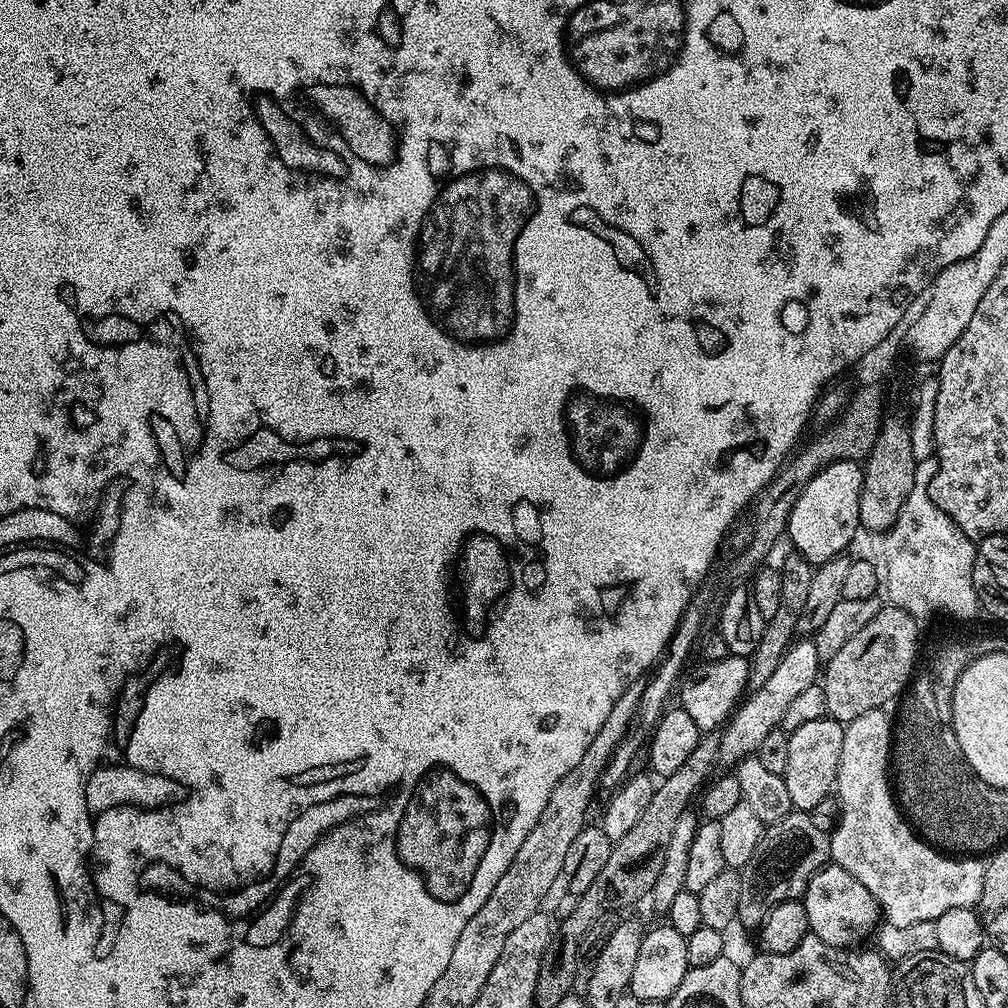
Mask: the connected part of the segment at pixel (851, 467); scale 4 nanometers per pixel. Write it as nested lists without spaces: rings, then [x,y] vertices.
[[[839,460],[833,464],[827,464],[798,494],[798,502],[790,510],[788,527],[786,529],[787,539],[792,539],[792,544],[797,553],[803,556],[809,564],[815,566],[822,562],[830,562],[830,558],[843,556],[849,551],[848,547],[852,544],[856,532],[861,531],[860,515],[858,514],[858,502],[860,501],[860,491],[864,481],[864,469],[855,460]]]

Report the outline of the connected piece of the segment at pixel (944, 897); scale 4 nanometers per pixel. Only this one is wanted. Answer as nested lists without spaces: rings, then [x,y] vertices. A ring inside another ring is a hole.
[[[875,708],[874,710],[866,710],[866,714],[854,718],[849,724],[844,725],[844,733],[842,734],[842,758],[838,758],[838,774],[836,775],[836,786],[834,789],[835,799],[840,799],[840,820],[835,821],[832,834],[832,854],[831,859],[838,865],[842,866],[842,870],[846,870],[850,874],[854,874],[854,878],[858,878],[858,882],[862,882],[862,886],[866,886],[866,890],[870,890],[870,894],[876,899],[880,906],[883,919],[894,926],[910,926],[910,922],[926,922],[927,920],[936,920],[940,915],[945,914],[948,910],[954,910],[955,907],[972,908],[979,905],[980,895],[982,894],[982,882],[984,881],[984,864],[976,858],[953,858],[951,855],[945,854],[932,847],[931,844],[925,844],[915,832],[912,831],[912,825],[904,819],[894,795],[893,785],[890,783],[890,757],[892,754],[892,726],[894,723],[891,715],[887,716],[884,708]]]

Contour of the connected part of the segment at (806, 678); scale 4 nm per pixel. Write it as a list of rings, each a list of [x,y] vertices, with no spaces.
[[[800,638],[793,642],[788,647],[788,652],[782,658],[782,662],[778,662],[774,674],[770,674],[770,679],[763,686],[751,689],[747,693],[746,699],[740,702],[736,711],[732,713],[732,719],[724,726],[719,735],[719,763],[735,766],[745,756],[755,754],[758,746],[762,746],[762,741],[766,739],[766,734],[770,734],[770,730],[783,725],[784,715],[786,709],[790,707],[790,701],[801,690],[806,690],[806,686],[817,683],[821,672],[820,649],[817,648],[815,639]]]

